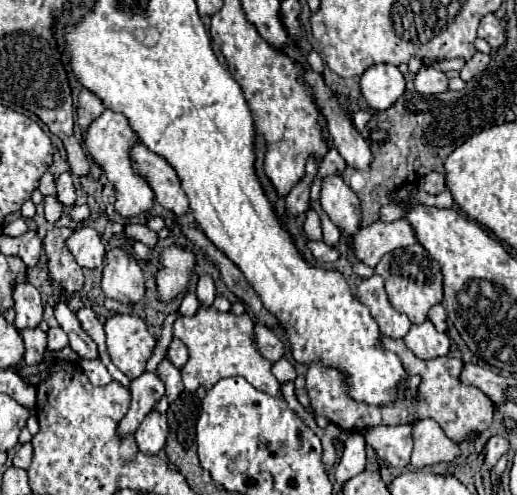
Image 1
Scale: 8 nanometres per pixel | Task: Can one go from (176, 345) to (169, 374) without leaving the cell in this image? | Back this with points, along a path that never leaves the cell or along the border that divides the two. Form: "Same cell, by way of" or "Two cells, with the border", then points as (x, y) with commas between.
Two cells, with the border (166, 358), (168, 358), (172, 363), (174, 363), (176, 367), (181, 368)

